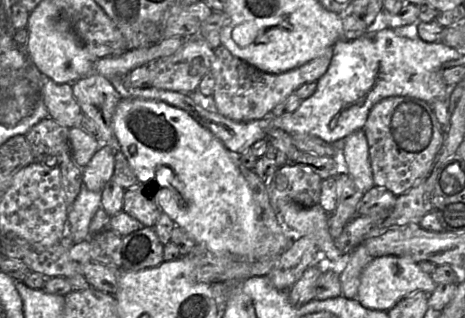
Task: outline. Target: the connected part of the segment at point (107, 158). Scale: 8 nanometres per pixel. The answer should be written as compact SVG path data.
M101 144L90 162L82 169L82 183L89 191L102 192L114 172L115 151Z

